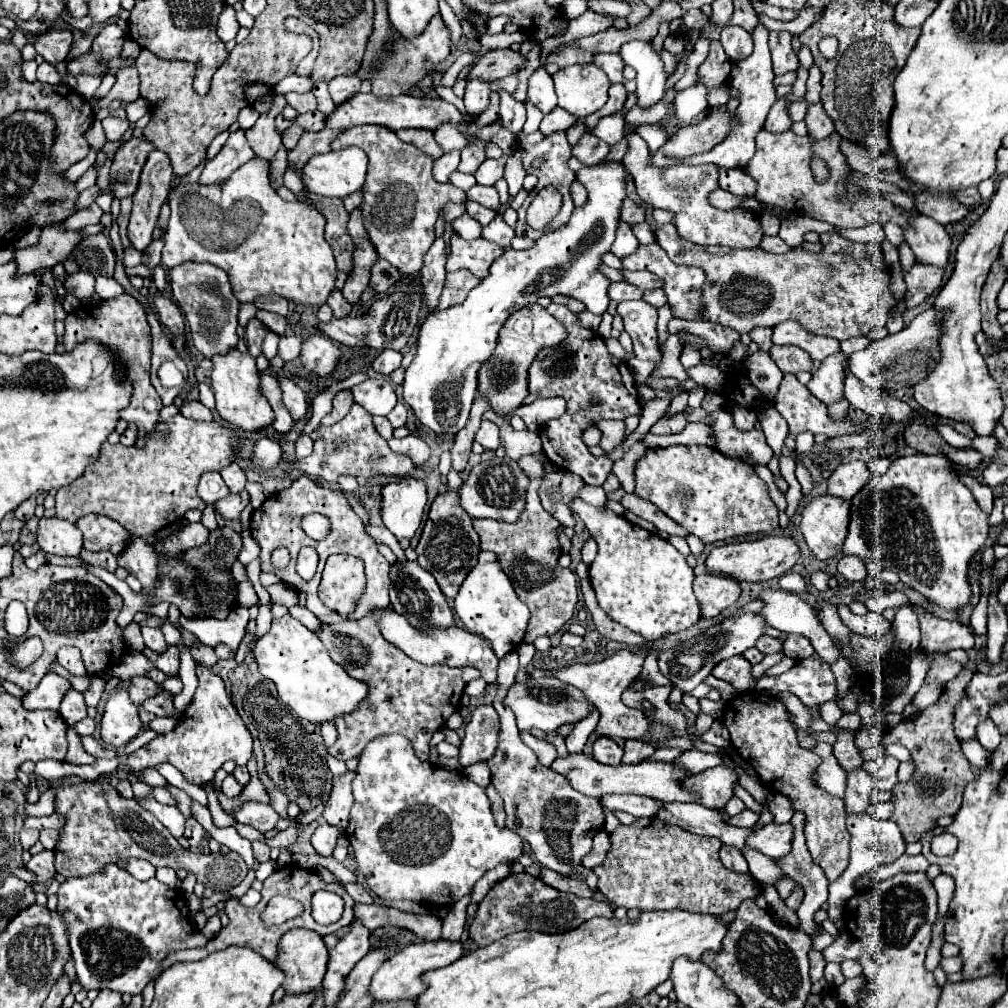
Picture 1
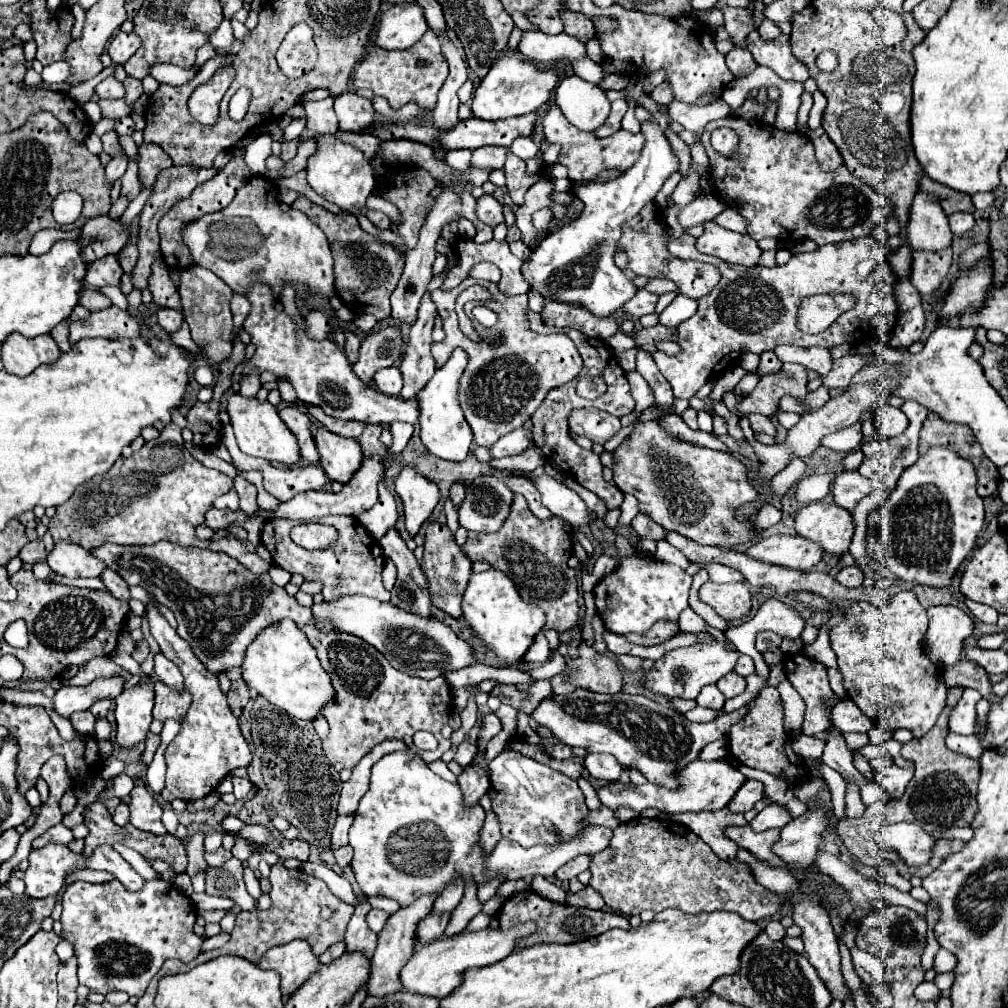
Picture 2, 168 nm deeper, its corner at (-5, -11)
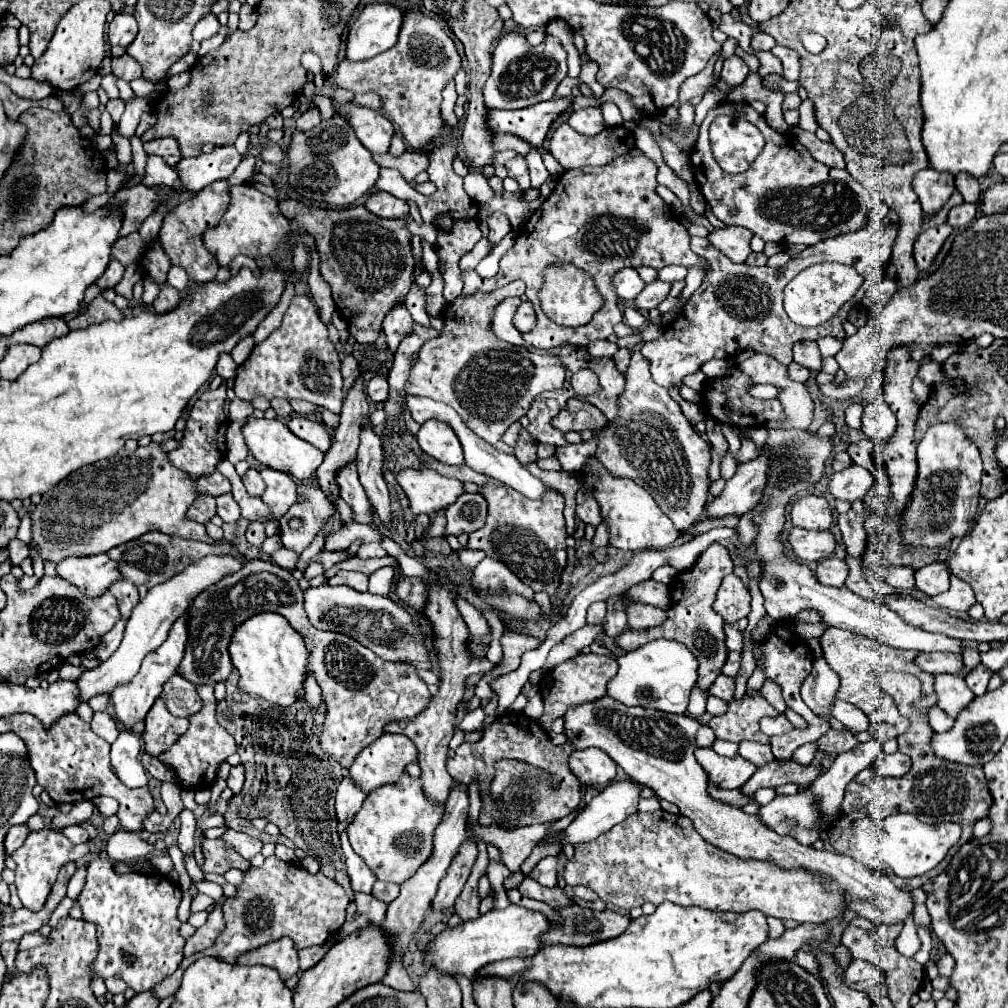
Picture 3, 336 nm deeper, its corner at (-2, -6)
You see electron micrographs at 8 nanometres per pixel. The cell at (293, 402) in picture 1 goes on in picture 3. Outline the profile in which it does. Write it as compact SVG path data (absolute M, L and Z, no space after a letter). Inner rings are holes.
M355 461L345 465L341 471L337 471L335 479L337 479L339 491L341 491L341 499L351 507L353 521L369 525L373 521L373 509L371 509L369 499L367 499L363 487L359 483Z

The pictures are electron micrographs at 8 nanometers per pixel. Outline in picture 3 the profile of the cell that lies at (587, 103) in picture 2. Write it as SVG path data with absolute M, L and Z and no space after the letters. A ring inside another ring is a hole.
M589 107L589 109L575 111L569 117L569 125L577 133L587 135L587 137L593 137L593 135L601 133L601 129L605 129L605 121L603 121L603 115L601 115L601 109L599 107Z

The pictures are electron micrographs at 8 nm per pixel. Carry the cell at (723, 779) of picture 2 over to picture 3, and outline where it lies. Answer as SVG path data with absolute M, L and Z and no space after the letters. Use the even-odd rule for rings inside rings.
M711 747L695 749L695 757L699 765L709 773L709 779L721 789L739 789L757 771L757 767L741 755L723 757L717 755Z

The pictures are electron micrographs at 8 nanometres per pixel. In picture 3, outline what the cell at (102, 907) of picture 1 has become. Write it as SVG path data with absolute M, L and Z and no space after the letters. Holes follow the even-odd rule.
M93 859L89 865L87 865L87 883L85 883L85 889L81 891L79 895L79 905L83 909L83 917L85 921L91 921L97 925L97 941L99 941L99 955L97 955L97 961L93 963L93 977L119 977L123 979L135 993L141 993L141 991L149 991L153 985L157 985L157 981L161 981L163 977L169 977L177 967L179 963L183 961L183 945L185 945L185 939L179 935L179 927L181 927L181 921L177 919L177 907L181 903L181 887L177 883L173 883L171 879L163 877L163 875L153 875L153 873L123 873L123 875L117 875L113 871L113 861L109 859Z

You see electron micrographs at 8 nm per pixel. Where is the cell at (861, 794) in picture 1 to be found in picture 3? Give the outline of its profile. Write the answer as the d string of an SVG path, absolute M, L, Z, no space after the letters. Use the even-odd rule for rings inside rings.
M821 657L813 659L813 673L801 685L801 697L813 713L823 719L831 717L831 705L835 701L835 691L839 689L839 677L833 673L829 663Z

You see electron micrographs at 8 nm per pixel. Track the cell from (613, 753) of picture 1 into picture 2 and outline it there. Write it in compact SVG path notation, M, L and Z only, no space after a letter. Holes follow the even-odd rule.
M588 754L584 760L584 766L590 772L590 776L608 780L608 782L620 780L620 774L622 774L620 762L616 762L616 758L612 758L610 754Z

